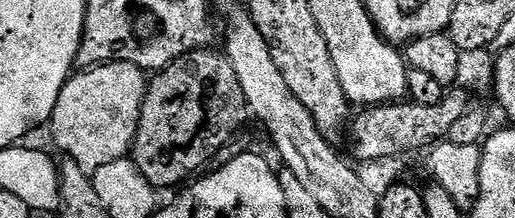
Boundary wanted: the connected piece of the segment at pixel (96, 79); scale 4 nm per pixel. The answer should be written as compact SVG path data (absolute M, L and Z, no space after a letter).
M113 60L110 64L76 71L65 82L49 121L51 136L64 152L62 155L77 162L77 166L89 174L124 159L135 145L141 106L148 87L144 69L127 60Z

